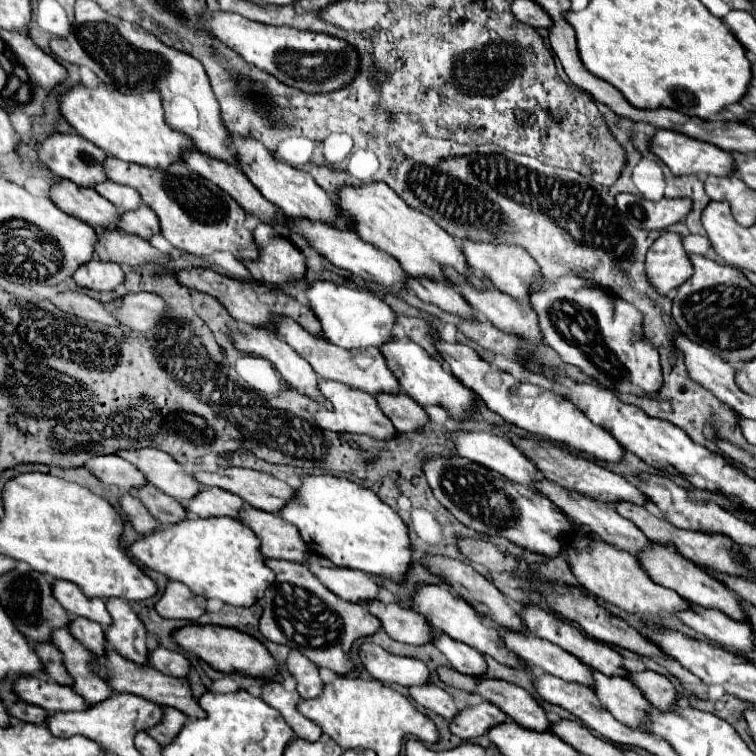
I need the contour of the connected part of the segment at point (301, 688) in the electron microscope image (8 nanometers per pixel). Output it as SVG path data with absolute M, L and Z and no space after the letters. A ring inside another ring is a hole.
M292 650L286 660L286 666L288 666L290 674L298 680L298 692L300 692L300 696L304 696L304 700L320 696L324 682L320 680L318 668L302 652Z

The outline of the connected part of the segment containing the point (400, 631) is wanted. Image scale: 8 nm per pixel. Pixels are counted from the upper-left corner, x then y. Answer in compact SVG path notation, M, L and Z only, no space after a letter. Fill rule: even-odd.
M372 600L368 610L382 622L382 628L390 634L390 638L404 644L428 644L434 640L436 630L410 606L400 606L398 602L384 604L380 600Z

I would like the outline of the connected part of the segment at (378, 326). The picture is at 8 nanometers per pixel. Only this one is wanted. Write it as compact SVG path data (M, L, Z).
M314 280L304 290L304 294L310 302L312 312L322 324L322 334L334 344L344 348L364 348L364 346L380 348L384 342L390 340L392 336L390 328L394 324L396 314L390 310L386 302L382 302L370 290L340 286L330 280Z

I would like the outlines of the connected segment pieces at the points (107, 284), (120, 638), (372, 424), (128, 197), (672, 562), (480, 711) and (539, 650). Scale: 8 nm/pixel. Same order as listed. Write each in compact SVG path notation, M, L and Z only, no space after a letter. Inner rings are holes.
M90 260L82 264L74 274L74 282L82 288L98 290L98 292L112 292L124 282L124 272L118 264L104 264L102 260Z
M112 598L106 602L106 608L114 620L112 626L106 628L108 646L136 664L148 664L148 634L130 602Z
M320 380L318 388L320 388L320 394L332 404L332 410L328 410L324 404L318 402L318 408L314 412L314 420L320 428L334 430L334 432L368 434L376 440L388 440L396 434L392 422L382 414L374 396L368 396L366 392L356 392L356 388L348 388L348 384L340 384L340 382L332 382L332 380Z
M104 180L100 184L94 186L94 190L104 196L106 200L110 200L120 212L126 212L126 210L134 210L142 204L140 200L140 194L130 188L130 186L122 186L122 184L116 184L112 180Z
M652 544L652 548L648 548L648 552L640 552L640 556L636 556L636 558L638 558L638 564L644 568L644 572L648 572L648 576L656 584L672 588L674 592L678 592L686 600L692 600L694 604L700 604L706 608L718 608L724 614L728 614L732 620L746 622L744 604L736 598L736 594L730 588L726 588L722 582L708 576L708 572L704 572L702 568L692 566L690 560L676 556L676 548L672 548L672 544Z
M490 702L472 704L472 706L460 710L456 720L450 722L450 730L452 730L452 734L460 736L462 740L472 740L472 738L486 734L488 728L492 728L500 722L506 722L506 718L508 716Z
M500 628L500 634L512 652L538 670L544 670L566 682L578 682L592 688L592 668L556 644L550 644L548 640L536 638L532 634L522 636L520 632L510 632L504 628Z

